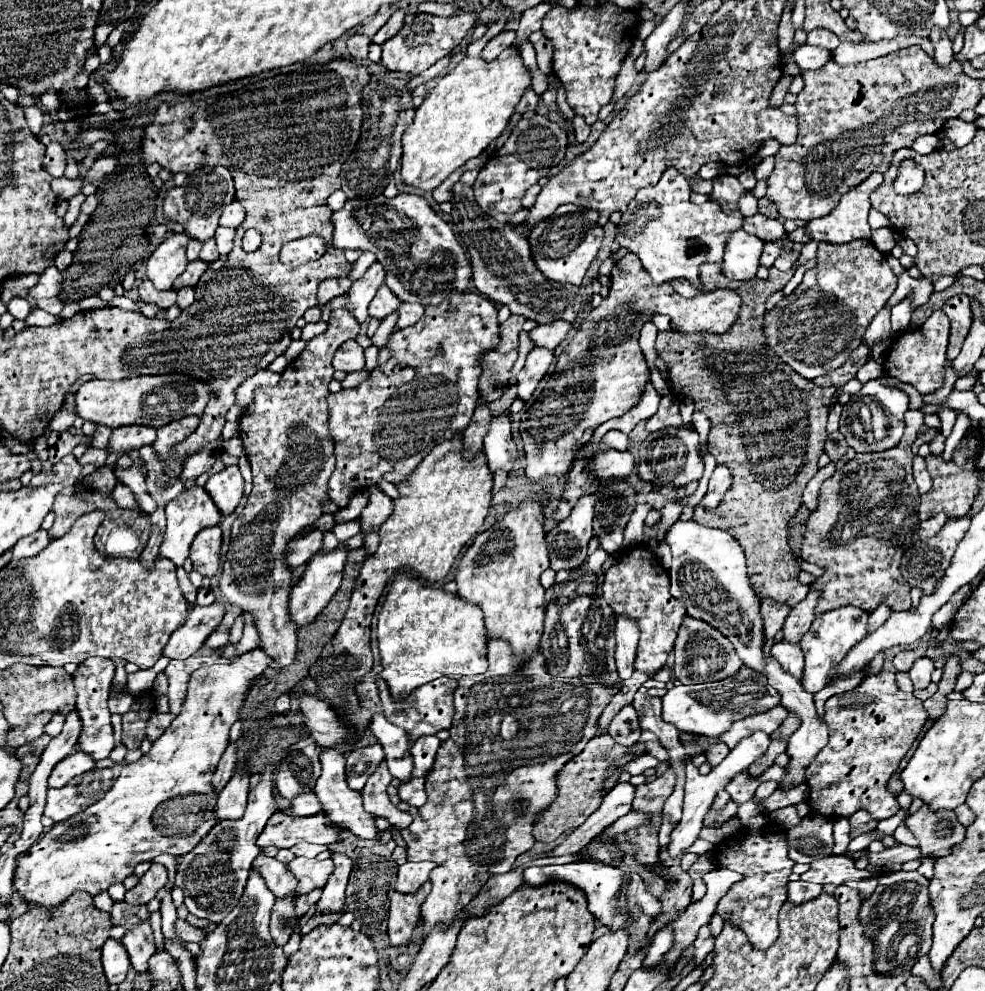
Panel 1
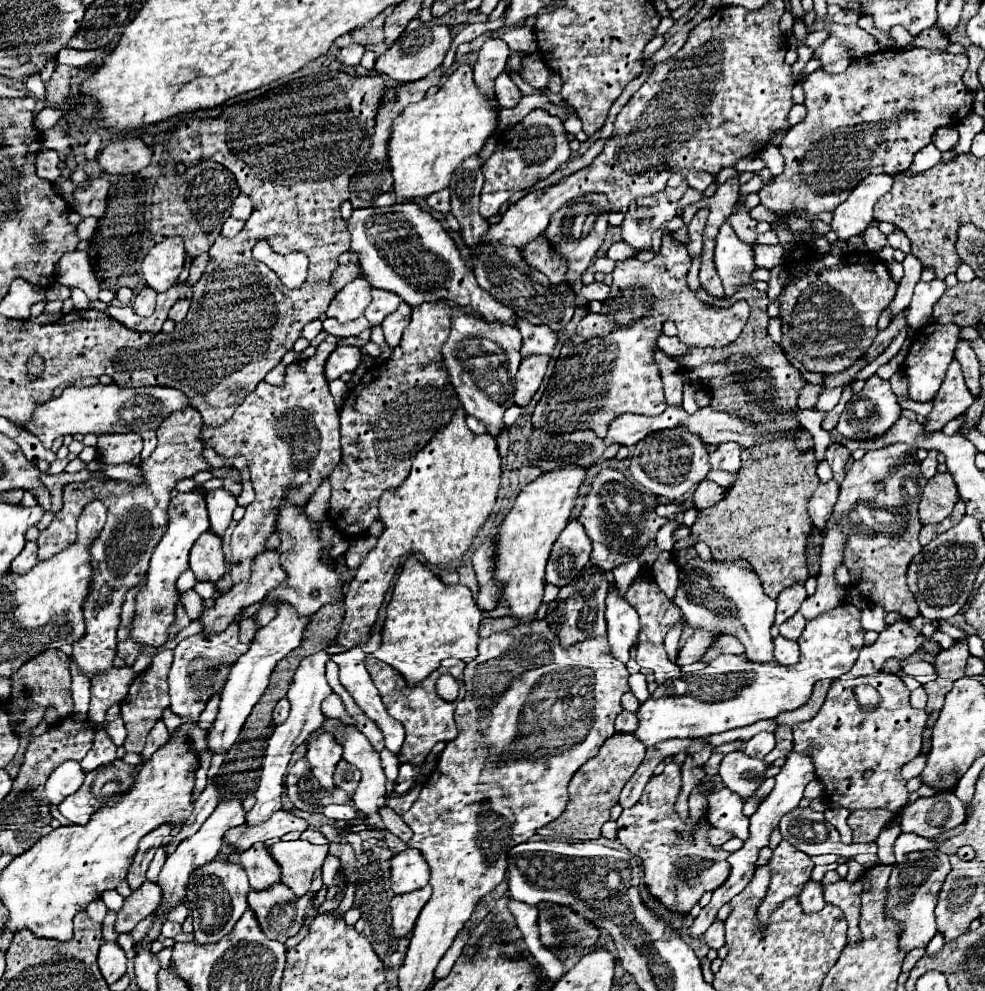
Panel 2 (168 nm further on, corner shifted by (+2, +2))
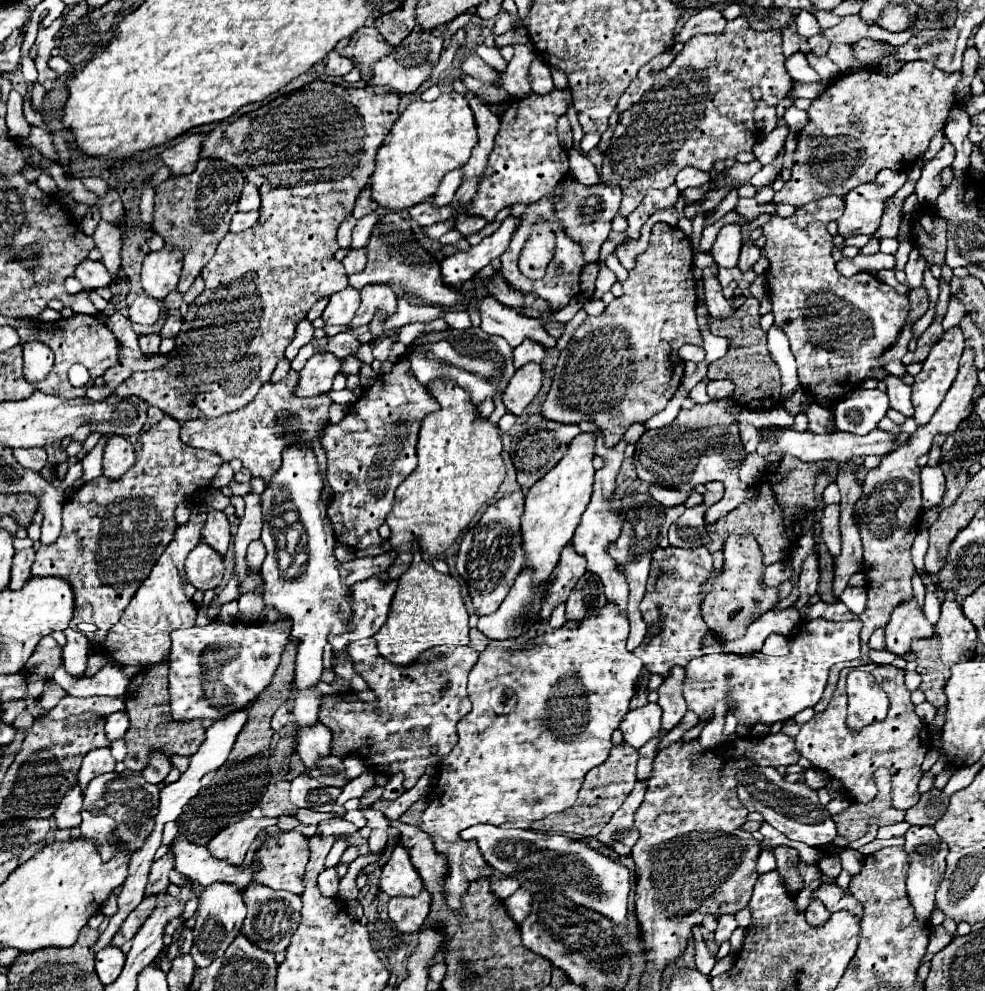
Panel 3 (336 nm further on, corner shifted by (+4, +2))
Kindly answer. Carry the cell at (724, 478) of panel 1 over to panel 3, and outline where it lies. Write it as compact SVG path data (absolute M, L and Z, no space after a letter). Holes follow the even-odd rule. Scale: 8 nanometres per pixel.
M741 425L741 441L747 453L753 453L761 441L759 437L759 429L753 425Z

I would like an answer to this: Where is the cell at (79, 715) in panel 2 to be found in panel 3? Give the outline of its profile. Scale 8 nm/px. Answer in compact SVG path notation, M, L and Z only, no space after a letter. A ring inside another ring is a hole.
M65 629L65 635L67 635L67 645L63 647L63 667L67 669L69 675L81 677L87 667L89 641L83 633L75 629Z

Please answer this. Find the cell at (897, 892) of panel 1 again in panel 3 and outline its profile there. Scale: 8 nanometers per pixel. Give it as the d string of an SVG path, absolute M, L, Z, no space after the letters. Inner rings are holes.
M923 825L923 827L911 827L905 833L905 849L911 859L911 869L907 875L907 891L909 891L909 901L915 907L917 919L919 921L929 921L931 911L935 907L935 893L939 889L939 883L945 873L945 857L947 857L947 845L937 837L933 825Z

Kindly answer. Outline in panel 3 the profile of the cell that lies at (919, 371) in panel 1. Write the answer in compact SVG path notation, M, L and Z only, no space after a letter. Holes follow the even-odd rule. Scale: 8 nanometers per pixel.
M959 327L945 331L943 339L931 347L929 357L923 361L921 373L915 375L915 383L913 383L913 409L915 409L913 419L917 421L917 425L927 425L931 421L933 413L937 411L937 407L941 405L945 393L949 391L951 383L957 377L957 367L959 367L963 349L965 349L965 345L963 345L963 335L961 335Z

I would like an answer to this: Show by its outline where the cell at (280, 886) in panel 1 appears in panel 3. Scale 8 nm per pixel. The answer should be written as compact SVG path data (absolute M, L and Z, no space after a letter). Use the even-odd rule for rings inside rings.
M175 837L169 849L175 855L175 869L197 885L233 883L239 889L245 889L253 881L253 873L255 873L253 865L243 869L229 865L227 861L213 859L207 847L193 845L185 837Z

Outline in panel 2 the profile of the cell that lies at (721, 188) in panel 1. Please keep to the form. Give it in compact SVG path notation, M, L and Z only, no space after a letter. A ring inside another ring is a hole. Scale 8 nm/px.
M739 201L739 205L735 207L735 211L731 213L731 217L727 219L727 223L737 231L737 235L739 235L745 243L749 243L749 245L755 243L755 225L757 225L757 221L749 215L747 207L745 207L741 201Z

